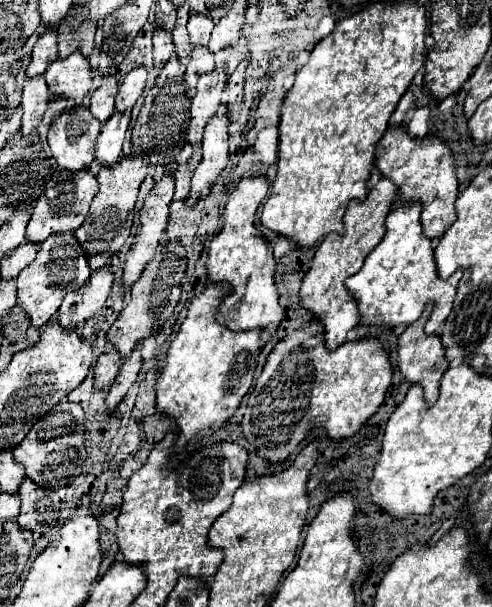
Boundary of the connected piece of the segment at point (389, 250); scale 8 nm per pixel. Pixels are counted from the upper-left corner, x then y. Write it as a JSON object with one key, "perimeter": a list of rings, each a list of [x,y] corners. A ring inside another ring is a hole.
{"perimeter":[[[407,202],[393,208],[387,214],[385,238],[365,258],[363,268],[345,280],[359,302],[363,324],[385,324],[391,328],[407,326],[419,318],[427,302],[435,304],[435,316],[449,316],[453,298],[457,294],[457,282],[463,276],[463,268],[459,268],[447,280],[439,278],[435,270],[437,264],[433,254],[433,242],[421,230],[421,212],[421,202]]]}

